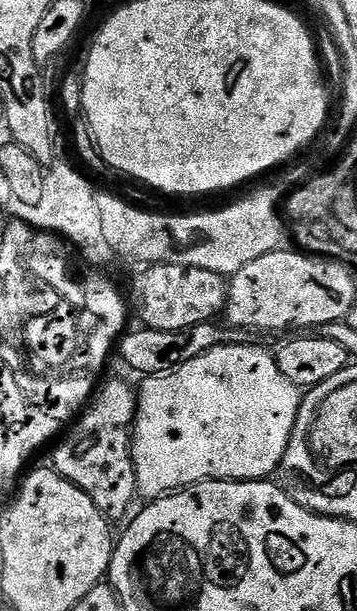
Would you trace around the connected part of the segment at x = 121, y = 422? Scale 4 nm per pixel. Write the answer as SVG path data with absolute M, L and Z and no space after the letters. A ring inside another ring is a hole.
M113 378L110 382L102 381L88 406L82 409L76 421L64 431L65 439L63 434L52 447L52 469L75 484L75 488L87 493L101 514L110 520L121 517L137 496L131 433L136 414L137 396L134 387L129 387L121 378Z

